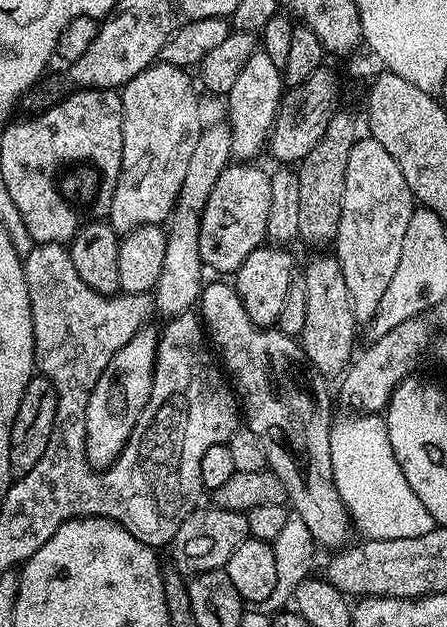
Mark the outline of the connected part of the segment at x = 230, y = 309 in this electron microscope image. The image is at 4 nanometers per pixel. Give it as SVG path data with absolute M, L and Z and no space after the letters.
M227 280L219 281L223 282L208 281L206 285L204 285L203 293L200 294L197 303L197 310L201 315L201 321L205 327L205 334L209 339L210 345L217 351L221 362L221 357L223 357L224 363L222 362L222 365L226 367L228 371L231 369L232 372L235 373L235 382L233 378L233 386L237 391L238 397L241 399L241 414L245 419L245 425L247 425L253 432L257 432L257 436L265 448L267 465L269 469L275 473L277 480L281 480L281 484L285 488L285 492L289 499L290 509L294 511L294 513L299 514L301 518L305 520L305 525L309 528L309 532L312 533L316 543L318 543L320 547L335 546L334 548L342 548L348 545L350 538L347 537L349 537L350 534L353 534L353 523L350 514L348 514L347 509L345 508L345 504L341 500L341 496L337 492L337 484L333 480L333 460L331 459L331 428L333 425L333 419L331 419L331 398L327 395L328 383L311 369L311 365L307 363L307 358L303 354L302 345L300 345L292 335L283 334L277 328L264 328L257 325L249 316L249 312L245 312L245 304L241 304L239 293L235 290L234 285Z

